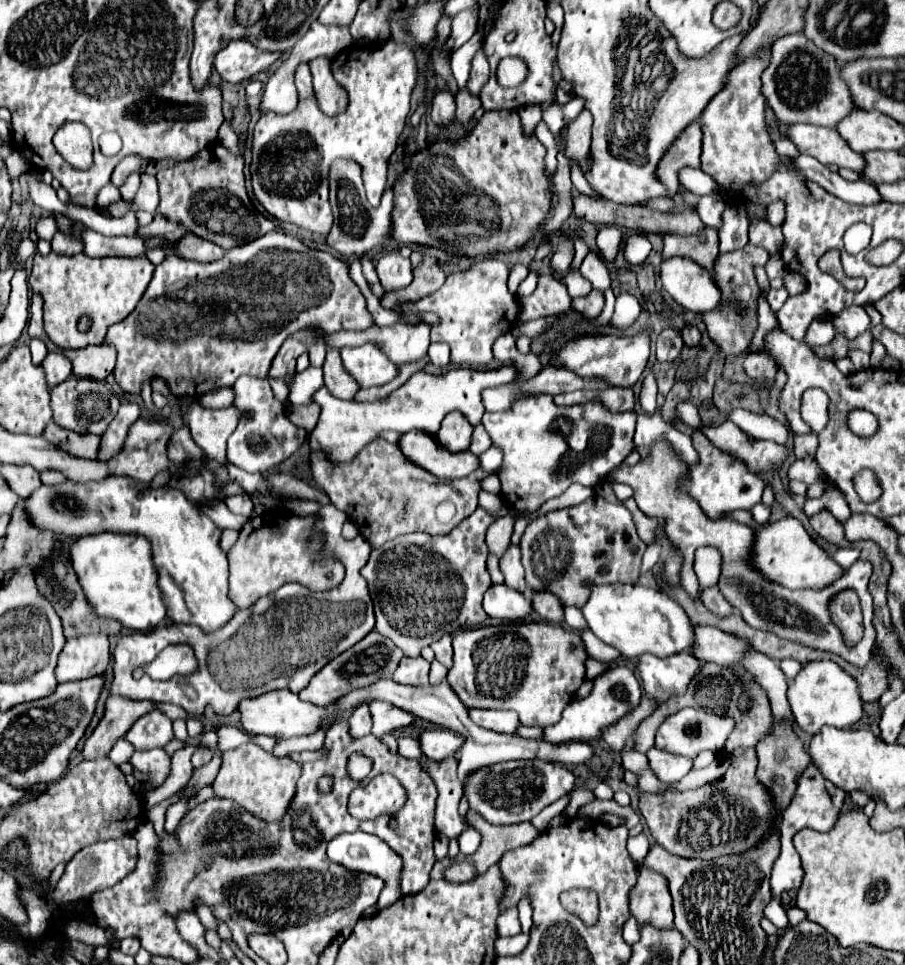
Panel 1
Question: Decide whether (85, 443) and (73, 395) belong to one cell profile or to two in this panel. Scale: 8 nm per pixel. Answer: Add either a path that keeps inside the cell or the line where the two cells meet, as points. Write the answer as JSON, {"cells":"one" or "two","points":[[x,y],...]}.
{"cells":"two","points":[[51,421],[54,421],[60,428],[65,428],[72,432],[93,434],[101,437]]}

